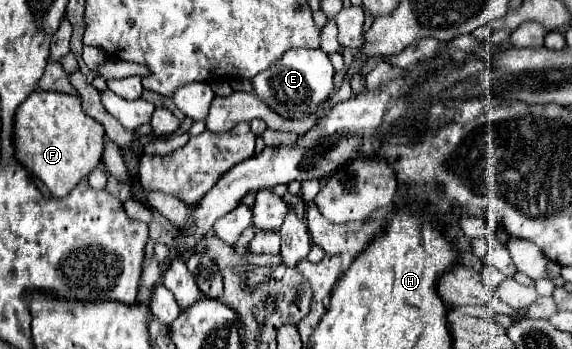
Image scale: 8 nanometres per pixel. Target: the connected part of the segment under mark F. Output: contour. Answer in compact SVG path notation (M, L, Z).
M34 91L16 111L16 157L48 189L52 197L66 197L100 163L104 153L104 127L82 111L78 95Z

